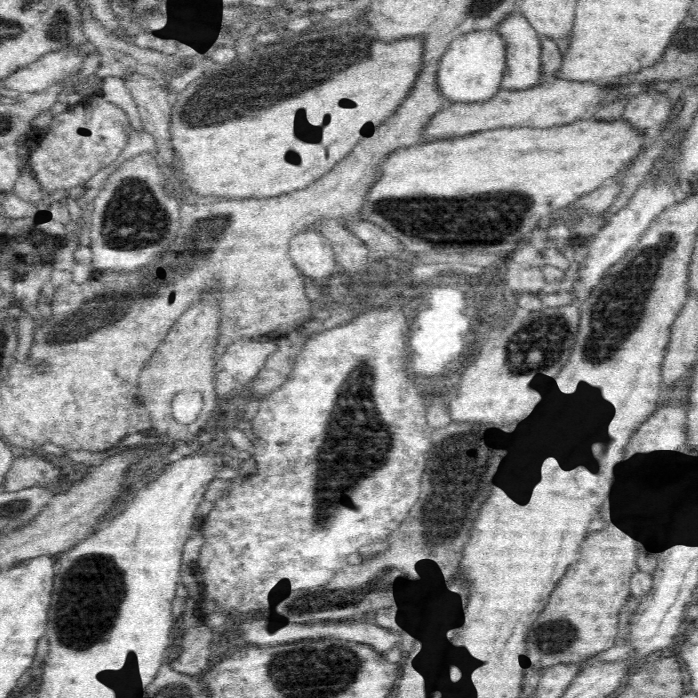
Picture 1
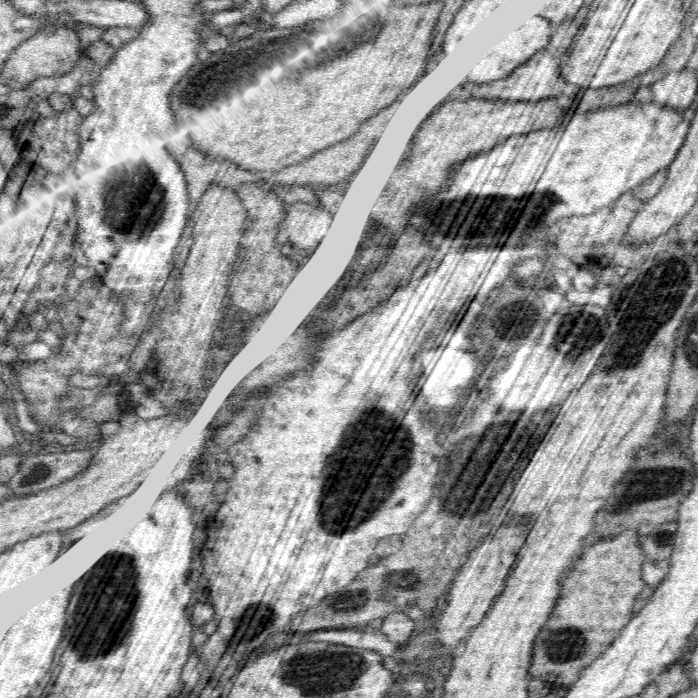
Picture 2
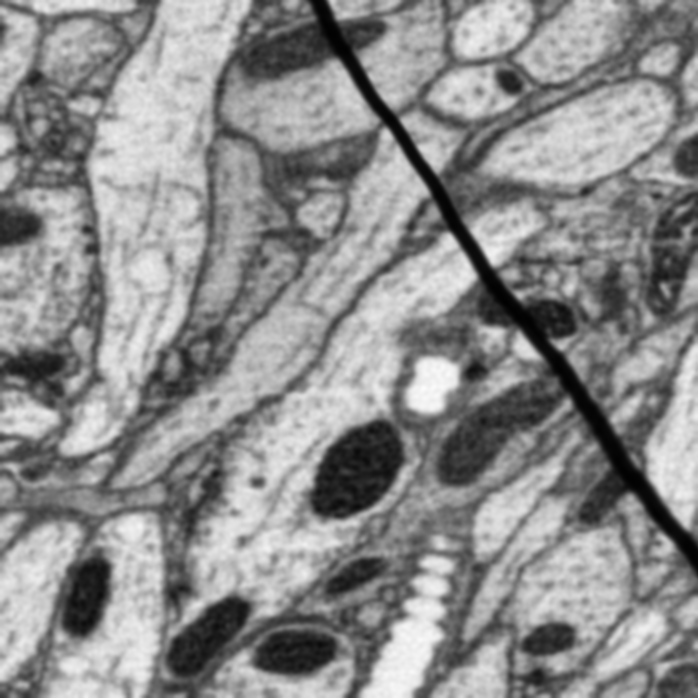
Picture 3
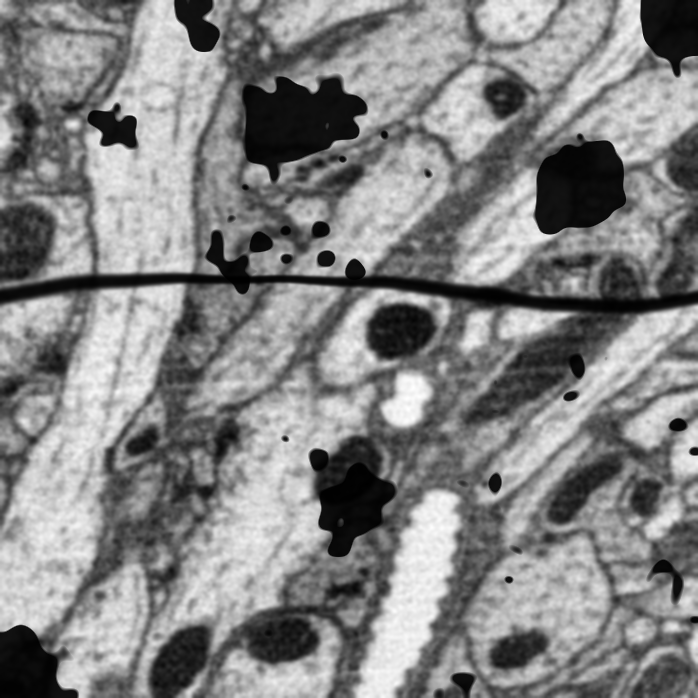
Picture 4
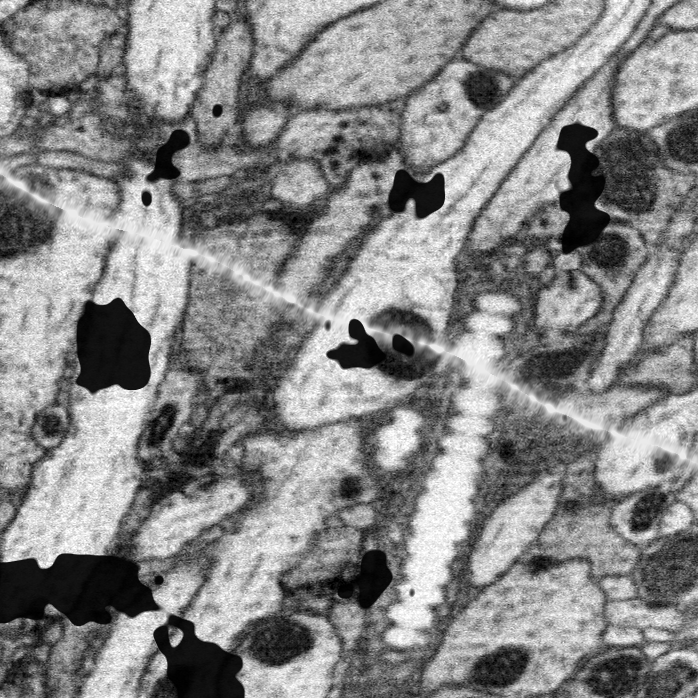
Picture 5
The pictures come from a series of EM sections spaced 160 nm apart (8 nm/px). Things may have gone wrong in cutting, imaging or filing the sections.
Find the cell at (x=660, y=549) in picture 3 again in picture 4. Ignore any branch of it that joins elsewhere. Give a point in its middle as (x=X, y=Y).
(x=665, y=518)

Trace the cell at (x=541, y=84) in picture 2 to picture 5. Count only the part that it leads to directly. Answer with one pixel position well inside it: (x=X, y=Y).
(x=437, y=120)

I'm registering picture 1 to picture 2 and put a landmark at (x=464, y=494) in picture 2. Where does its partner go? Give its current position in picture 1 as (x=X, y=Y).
(x=446, y=488)

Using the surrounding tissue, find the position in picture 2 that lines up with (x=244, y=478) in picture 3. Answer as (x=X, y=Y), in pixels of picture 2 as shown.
(x=253, y=482)

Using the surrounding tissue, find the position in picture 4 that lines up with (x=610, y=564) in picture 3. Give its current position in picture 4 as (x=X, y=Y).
(x=594, y=566)

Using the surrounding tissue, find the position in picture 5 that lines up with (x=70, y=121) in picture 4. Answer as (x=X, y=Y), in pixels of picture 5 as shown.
(x=64, y=105)

